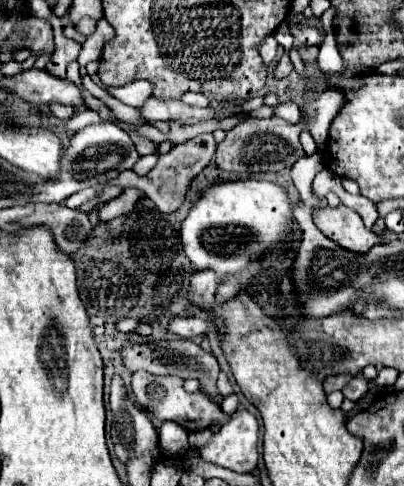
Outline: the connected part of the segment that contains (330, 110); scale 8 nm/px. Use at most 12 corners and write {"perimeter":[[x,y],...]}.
{"perimeter":[[326,88],[312,100],[302,116],[308,116],[318,148],[328,140],[330,125],[344,94]]}

